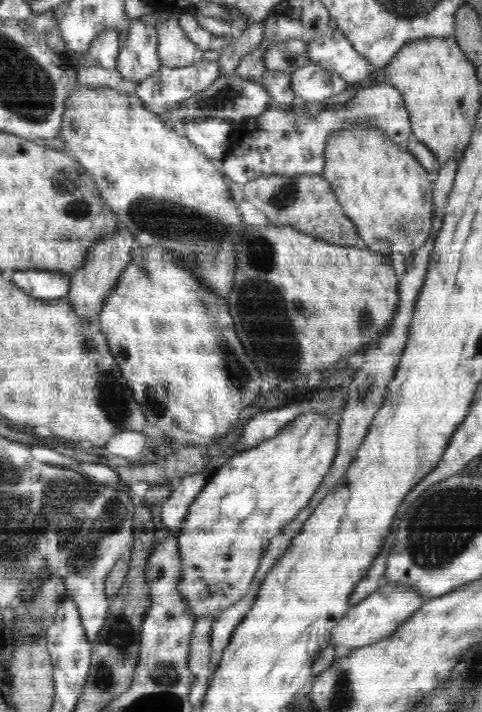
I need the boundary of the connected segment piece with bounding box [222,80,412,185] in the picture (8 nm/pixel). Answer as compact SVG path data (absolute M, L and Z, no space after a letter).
M380 80L370 88L358 87L356 95L348 99L340 110L328 109L309 117L297 114L294 109L284 112L276 107L268 107L262 115L247 117L246 120L234 124L223 159L222 174L228 182L234 181L241 185L248 185L262 176L323 177L325 147L329 139L337 131L357 125L380 129L390 141L401 147L412 134L402 93L391 84Z

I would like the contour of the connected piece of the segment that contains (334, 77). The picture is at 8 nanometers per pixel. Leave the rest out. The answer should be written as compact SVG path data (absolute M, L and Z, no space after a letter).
M311 61L290 75L295 96L308 101L324 101L349 85L339 74L324 70Z

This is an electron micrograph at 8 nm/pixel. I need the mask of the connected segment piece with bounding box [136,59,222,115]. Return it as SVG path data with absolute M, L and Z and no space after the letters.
M204 59L192 64L192 66L180 66L180 68L161 66L156 72L138 82L136 94L146 108L154 114L161 115L165 112L174 111L183 100L189 99L197 92L206 90L221 75L220 65L217 61L205 61Z

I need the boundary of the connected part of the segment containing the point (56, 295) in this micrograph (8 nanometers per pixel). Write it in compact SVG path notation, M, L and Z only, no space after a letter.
M16 270L11 281L28 296L38 300L56 300L66 297L71 287L71 277L63 272L49 270Z

